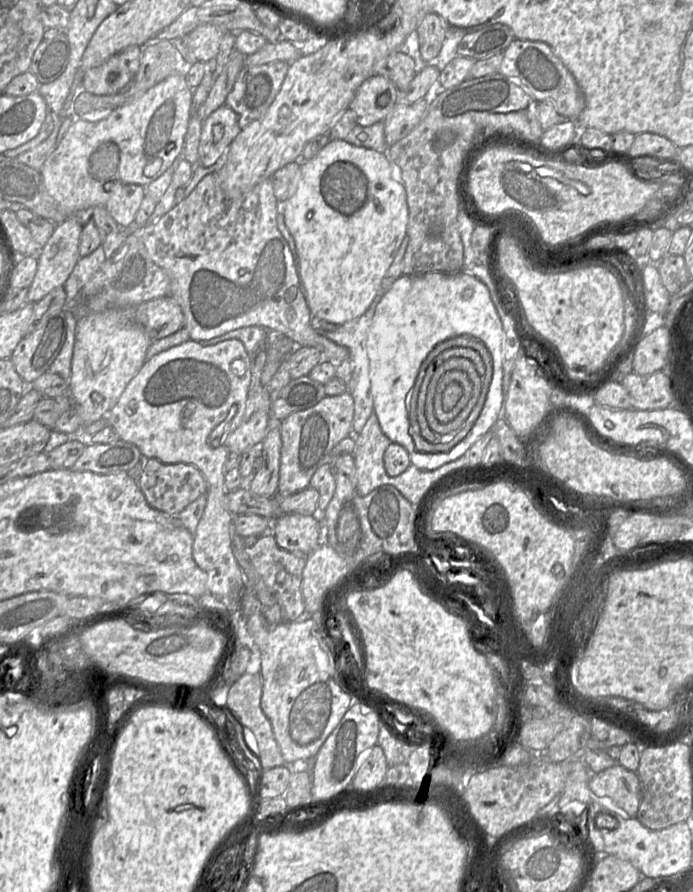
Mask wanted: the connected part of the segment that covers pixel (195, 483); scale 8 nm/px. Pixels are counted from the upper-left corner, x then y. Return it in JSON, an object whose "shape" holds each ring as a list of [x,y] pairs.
{"shape":[[[155,458],[146,459],[137,482],[151,507],[172,516],[177,516],[190,503],[207,493],[206,481],[195,466],[185,463],[165,464]]]}

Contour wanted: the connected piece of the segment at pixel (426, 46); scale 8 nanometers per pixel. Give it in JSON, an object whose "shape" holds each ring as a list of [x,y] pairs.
{"shape":[[[435,13],[427,14],[416,28],[419,52],[427,62],[438,56],[446,37],[446,24]]]}

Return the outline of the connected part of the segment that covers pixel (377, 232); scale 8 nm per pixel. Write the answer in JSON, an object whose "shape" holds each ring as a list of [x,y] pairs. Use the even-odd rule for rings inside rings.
{"shape":[[[331,140],[314,158],[301,164],[301,173],[296,193],[280,204],[296,244],[302,289],[313,317],[342,325],[368,310],[407,234],[405,187],[393,179],[386,152],[356,147],[345,140]]]}

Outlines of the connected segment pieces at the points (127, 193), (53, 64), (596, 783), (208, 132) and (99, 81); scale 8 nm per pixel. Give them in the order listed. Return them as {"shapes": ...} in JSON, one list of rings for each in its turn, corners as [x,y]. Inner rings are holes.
{"shapes":[[[[115,184],[105,209],[121,228],[134,224],[135,215],[145,196],[145,188],[137,184]]],[[[67,36],[42,40],[33,54],[29,71],[36,76],[39,84],[47,84],[64,72],[69,58],[70,46]]],[[[617,763],[592,774],[589,788],[597,796],[612,798],[624,810],[624,816],[636,817],[641,802],[641,783],[636,772]]],[[[222,105],[216,109],[203,121],[199,163],[204,167],[213,165],[240,131],[237,114],[230,107]]],[[[132,45],[110,57],[104,64],[82,76],[82,87],[95,95],[115,95],[135,76],[139,69],[142,47]]]]}

